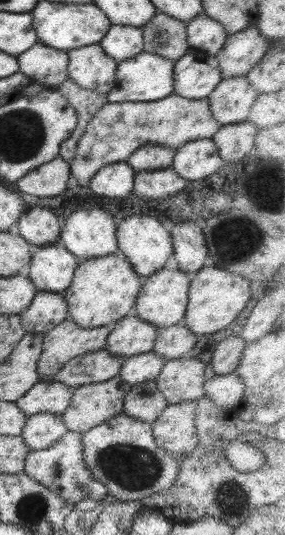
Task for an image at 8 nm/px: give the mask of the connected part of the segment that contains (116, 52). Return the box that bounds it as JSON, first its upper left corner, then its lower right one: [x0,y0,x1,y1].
[99,25,143,63]

